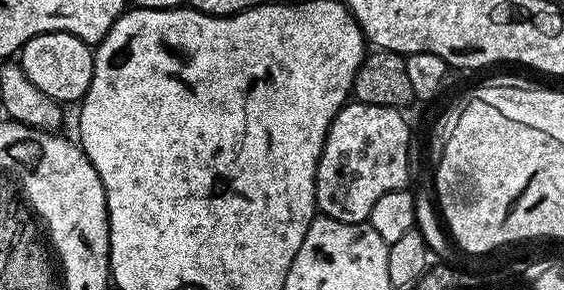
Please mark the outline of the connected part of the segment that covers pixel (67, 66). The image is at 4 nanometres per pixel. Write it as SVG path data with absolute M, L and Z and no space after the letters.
M44 33L35 35L21 48L19 64L27 79L43 91L43 95L51 95L51 99L62 103L80 102L89 90L93 78L94 50L86 42L80 41L70 33Z

